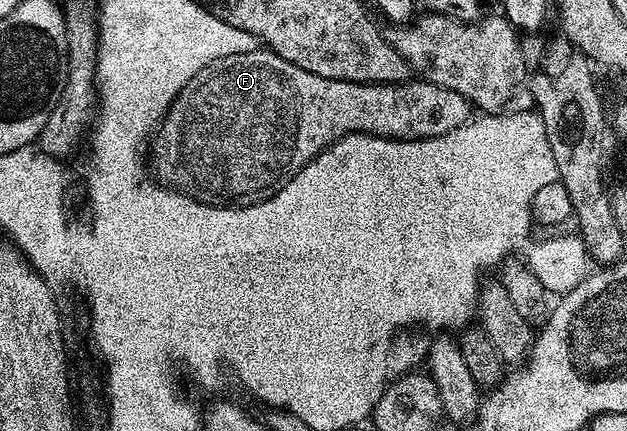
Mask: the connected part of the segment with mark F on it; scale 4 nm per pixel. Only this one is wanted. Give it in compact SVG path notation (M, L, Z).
M268 49L235 53L195 73L177 94L152 136L151 167L166 187L182 191L201 203L248 205L276 195L316 155L344 135L364 133L384 135L386 139L430 139L451 133L451 129L459 129L469 122L471 104L455 93L455 89L428 81L413 82L352 83L324 79Z

